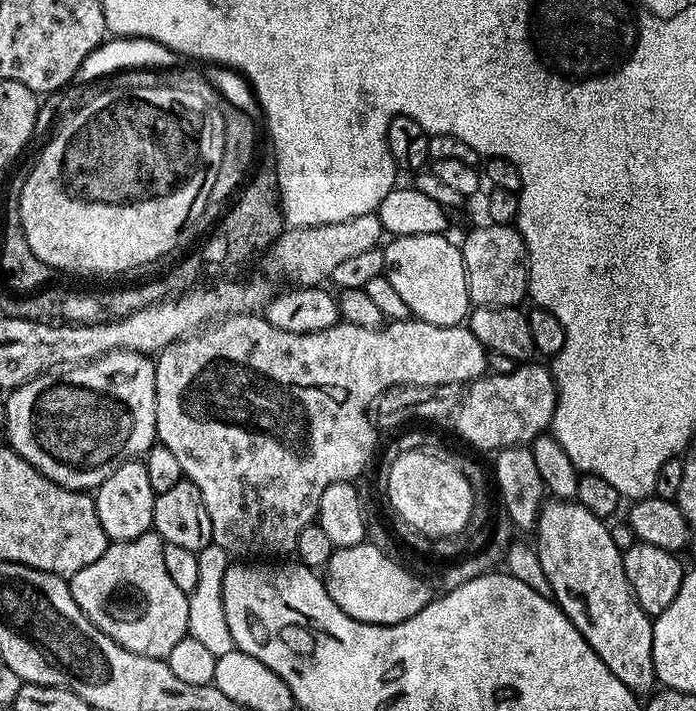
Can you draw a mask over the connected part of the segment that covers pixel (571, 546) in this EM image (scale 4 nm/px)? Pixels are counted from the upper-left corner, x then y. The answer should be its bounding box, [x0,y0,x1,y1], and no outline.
[534,499,657,693]

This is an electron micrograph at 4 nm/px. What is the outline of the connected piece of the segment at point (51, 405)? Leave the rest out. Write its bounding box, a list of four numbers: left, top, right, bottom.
[2,352,157,492]

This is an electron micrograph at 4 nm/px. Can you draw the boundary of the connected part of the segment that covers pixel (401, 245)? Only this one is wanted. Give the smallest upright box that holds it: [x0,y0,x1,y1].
[383,234,470,326]

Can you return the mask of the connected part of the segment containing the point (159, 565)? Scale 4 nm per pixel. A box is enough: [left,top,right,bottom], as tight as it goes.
[70,530,188,660]

